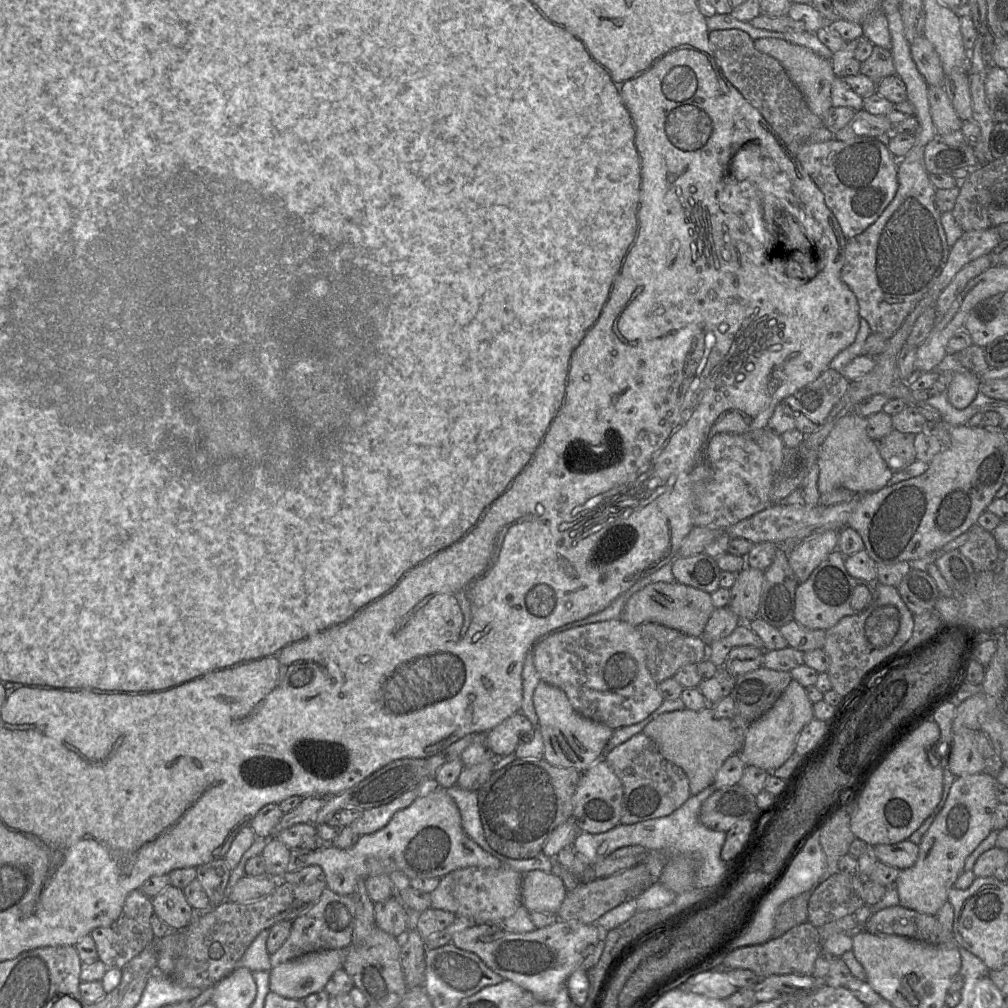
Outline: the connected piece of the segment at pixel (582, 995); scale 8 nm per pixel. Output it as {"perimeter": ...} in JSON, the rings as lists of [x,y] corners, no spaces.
{"perimeter":[[[600,940],[584,957],[579,966],[572,972],[566,981],[566,988],[572,1001],[579,1007],[583,1006],[588,998],[591,970],[598,963],[604,949],[604,942]]]}

